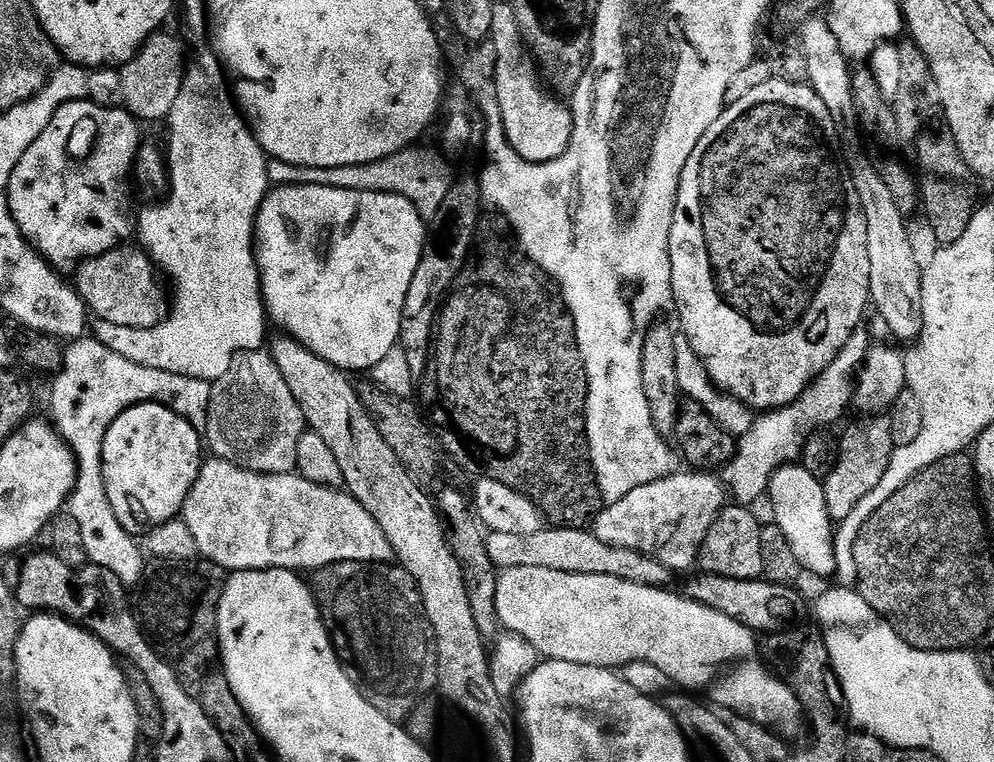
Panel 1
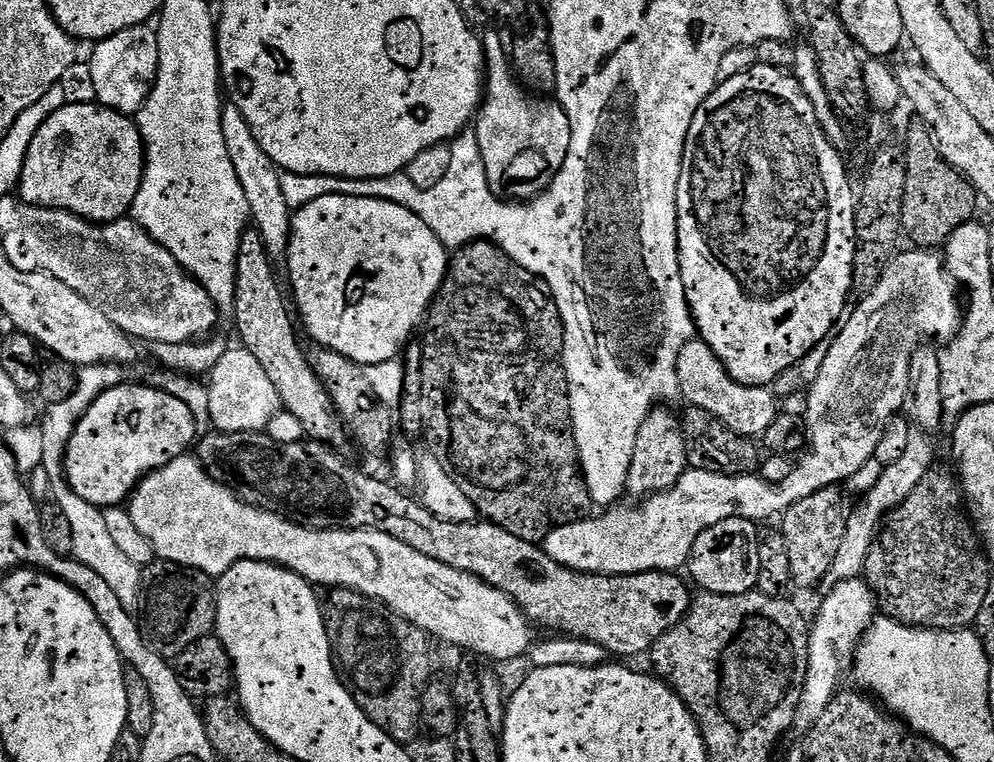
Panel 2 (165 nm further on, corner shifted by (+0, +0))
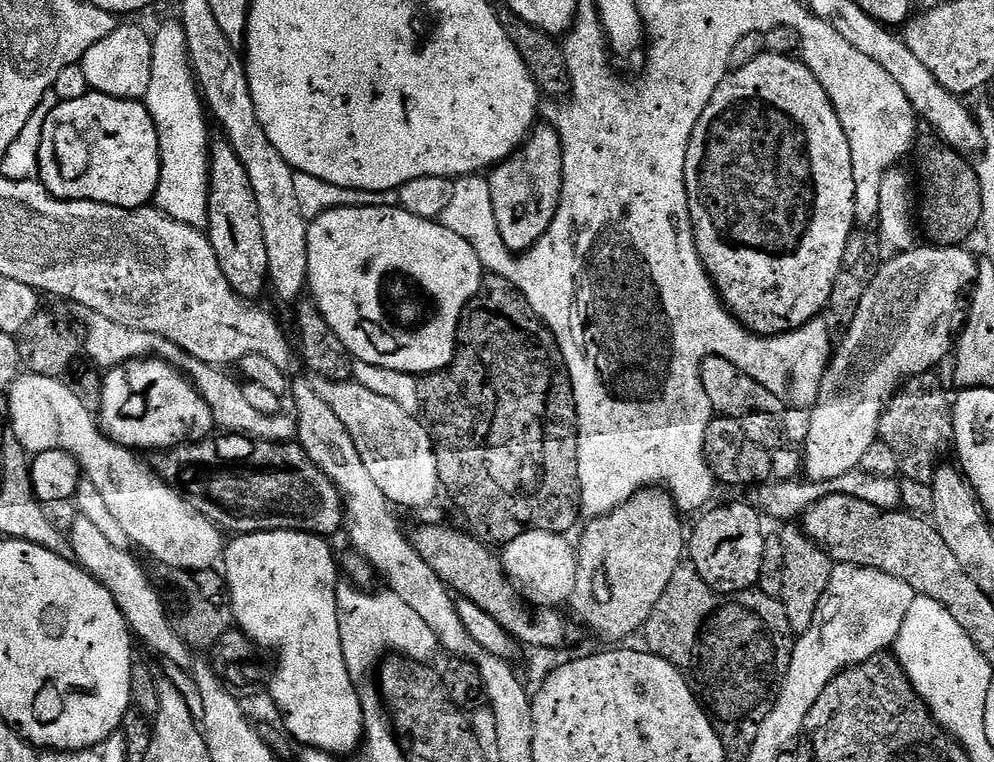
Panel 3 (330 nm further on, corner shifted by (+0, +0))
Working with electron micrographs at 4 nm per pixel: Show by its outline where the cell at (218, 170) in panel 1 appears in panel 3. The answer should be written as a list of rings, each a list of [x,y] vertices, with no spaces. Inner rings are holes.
[[[175,19],[168,20],[151,41],[152,73],[146,103],[160,143],[160,181],[154,204],[170,219],[200,228],[208,223],[210,139],[204,126],[206,108],[190,63],[184,28]]]

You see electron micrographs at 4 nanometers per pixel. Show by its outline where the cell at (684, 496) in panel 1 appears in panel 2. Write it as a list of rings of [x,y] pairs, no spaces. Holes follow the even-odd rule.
[[[932,250],[912,251],[916,252],[901,251],[893,259],[876,289],[857,303],[860,305],[853,310],[852,317],[850,312],[839,331],[831,337],[829,353],[817,378],[806,392],[806,440],[810,446],[812,443],[812,449],[808,448],[799,457],[800,465],[793,472],[789,471],[779,482],[769,482],[756,474],[723,476],[692,468],[684,472],[673,488],[664,492],[664,572],[675,573],[680,570],[676,568],[683,569],[692,555],[694,542],[698,542],[698,534],[710,526],[718,526],[718,522],[726,522],[726,518],[735,516],[757,522],[768,520],[771,516],[779,517],[790,506],[810,498],[810,494],[818,494],[818,490],[823,488],[843,485],[852,475],[858,474],[868,460],[875,457],[878,442],[882,442],[882,434],[886,434],[888,424],[901,415],[900,407],[908,396],[908,383],[912,380],[912,359],[920,343],[928,344],[931,340],[937,340],[938,345],[944,346],[961,327],[962,308],[960,310],[956,305],[958,286],[945,267],[945,261],[939,255],[936,257],[937,253]]]

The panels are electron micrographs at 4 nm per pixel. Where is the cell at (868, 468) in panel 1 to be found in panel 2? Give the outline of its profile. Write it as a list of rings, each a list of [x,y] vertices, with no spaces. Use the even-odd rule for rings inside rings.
[[[836,486],[823,488],[818,490],[818,494],[810,494],[810,498],[804,498],[782,513],[779,523],[784,531],[784,548],[788,551],[788,572],[800,588],[810,588],[818,582],[820,584],[834,566],[848,520],[844,496],[840,491]]]

